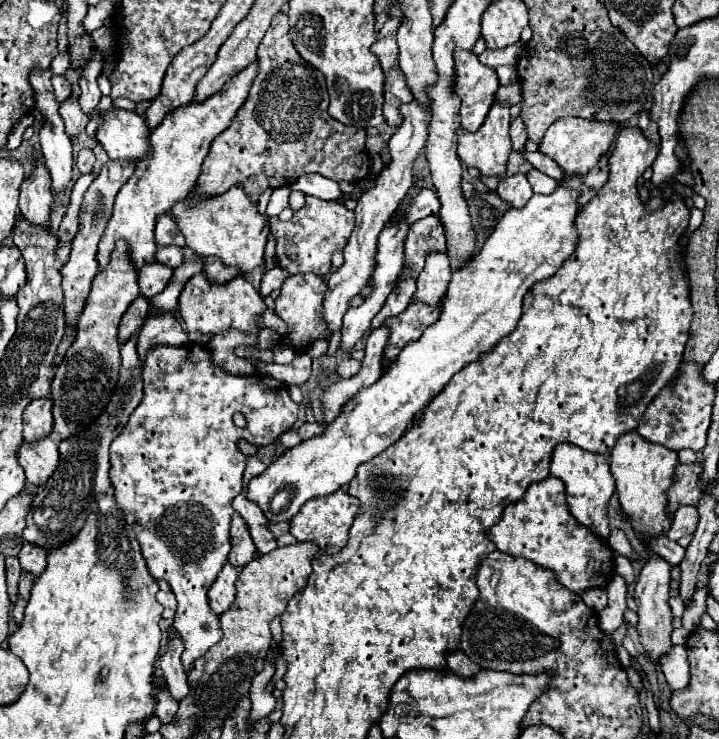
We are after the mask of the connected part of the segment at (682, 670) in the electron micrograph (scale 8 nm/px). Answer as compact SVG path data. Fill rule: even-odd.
M672 645L668 655L662 655L660 667L666 675L666 681L672 689L682 689L688 685L688 659L684 645Z

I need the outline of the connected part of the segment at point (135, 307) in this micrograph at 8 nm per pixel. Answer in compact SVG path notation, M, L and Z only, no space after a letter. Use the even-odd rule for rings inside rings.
M138 295L138 297L132 301L132 305L128 307L128 311L124 313L124 317L122 317L122 321L120 321L120 331L118 331L120 343L124 343L126 339L134 337L134 335L140 331L144 319L146 319L146 315L148 315L148 309L150 309L150 301L148 301L144 295Z

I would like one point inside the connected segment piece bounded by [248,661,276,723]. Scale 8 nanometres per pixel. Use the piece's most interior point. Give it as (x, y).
(262, 702)

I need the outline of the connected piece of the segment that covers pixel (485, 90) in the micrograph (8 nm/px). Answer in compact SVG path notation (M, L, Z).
M454 51L454 61L458 89L456 93L462 99L462 127L468 131L476 131L484 123L494 103L494 95L500 87L500 81L496 71L482 65L472 51Z

